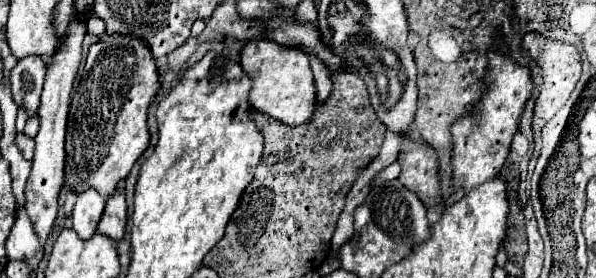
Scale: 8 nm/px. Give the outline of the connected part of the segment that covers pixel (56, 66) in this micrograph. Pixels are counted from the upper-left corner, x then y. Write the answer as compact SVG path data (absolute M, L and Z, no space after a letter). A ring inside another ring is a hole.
M75 16L69 30L67 30L67 40L63 42L63 46L57 50L55 58L51 60L51 66L47 66L47 76L45 76L45 88L41 94L41 106L39 106L39 118L41 118L41 128L39 134L35 136L35 156L33 156L33 168L31 174L27 178L27 186L25 186L25 210L27 216L33 224L33 230L41 242L41 246L45 244L51 226L55 222L57 216L57 198L59 198L59 190L63 186L63 178L65 178L65 126L67 126L67 112L69 112L69 94L71 94L71 86L79 68L79 60L81 60L81 42L85 36L87 28L85 22Z

